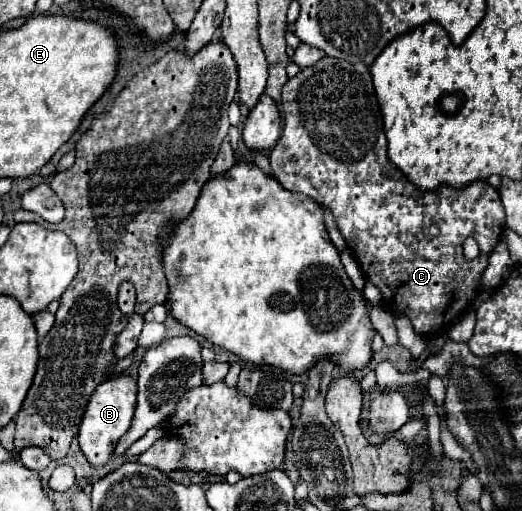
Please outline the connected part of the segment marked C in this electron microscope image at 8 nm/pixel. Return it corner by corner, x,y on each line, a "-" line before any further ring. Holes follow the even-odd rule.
322,57
316,65
300,71
296,77
288,79
284,89
282,89
282,103
284,103
284,131
282,131
282,137
278,141
278,145
270,151
270,165
272,165
272,173
274,177
280,181
280,185
284,185
284,189
288,191
296,191
296,193
302,193
306,197
312,197
314,201
318,201
320,205
326,205
332,209
332,213
336,215
336,221
338,221
338,229
348,245
348,249
352,251
352,255
356,257
356,261
360,263
360,269
362,273
382,291
382,297
384,297
384,307
388,311
394,311
394,313
402,313
406,315
416,333
428,337
428,335
438,335
438,333
444,333
446,327
462,313
466,311
470,305
472,305
472,299
478,295
480,291
480,275
486,267
486,259
488,259
488,253
494,249
494,245
500,241
500,235
504,231
504,223
506,223
506,213
504,213
504,207
502,207
502,201
500,201
500,195
498,195
498,189
494,189
492,185
488,185
486,181
472,181
470,185
462,187
462,189
456,189
452,185
446,185
446,193
444,193
444,185
432,189
432,191
422,191
418,189
412,181
406,179
406,175
390,161
388,157
388,145
386,145
386,135
384,135
384,123
382,123
382,113
380,113
380,107
378,107
378,101
376,101
376,93
374,93
374,85
372,85
372,77
370,77
370,71
364,63
348,63
344,59
334,59
334,57
-
468,237
474,237
478,247
480,247
480,255
476,259
466,259
464,253
462,253
462,243
468,239

